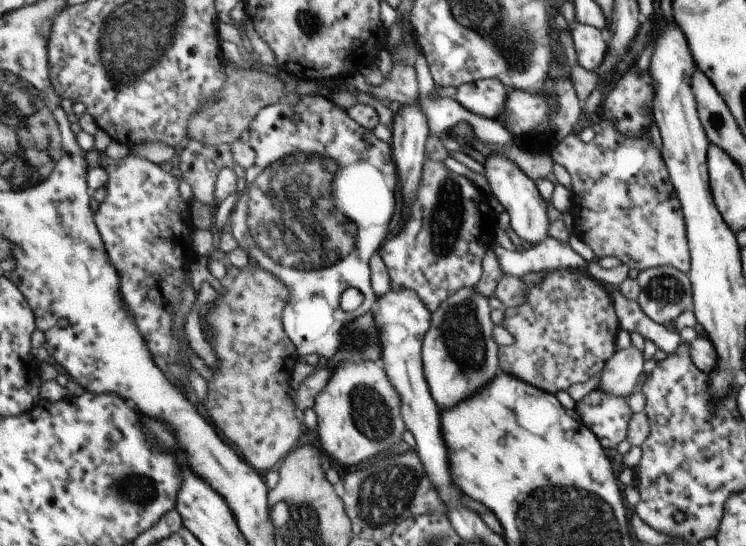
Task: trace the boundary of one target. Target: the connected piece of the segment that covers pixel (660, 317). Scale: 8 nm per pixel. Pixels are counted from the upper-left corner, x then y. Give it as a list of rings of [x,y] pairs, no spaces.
[[[671,266],[647,268],[637,274],[637,306],[655,324],[669,326],[683,310],[693,310],[691,280]]]

